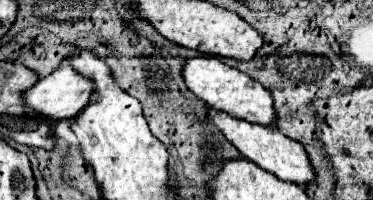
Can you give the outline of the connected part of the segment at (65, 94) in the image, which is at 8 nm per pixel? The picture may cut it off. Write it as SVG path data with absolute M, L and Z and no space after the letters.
M60 66L46 78L42 78L34 88L24 96L26 104L44 116L54 120L64 120L78 116L94 92L94 82L80 72L74 72L72 66Z

